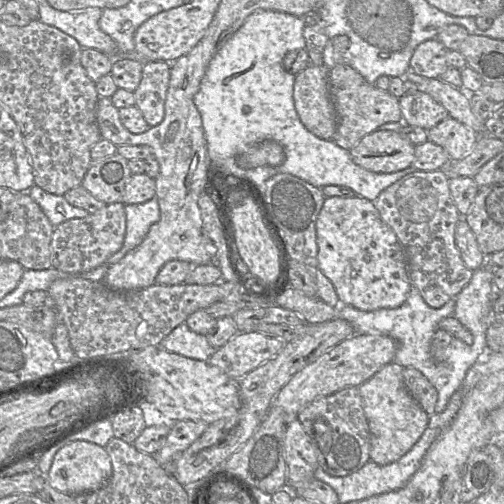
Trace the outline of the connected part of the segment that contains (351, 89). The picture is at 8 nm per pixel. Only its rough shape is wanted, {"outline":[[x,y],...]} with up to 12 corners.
{"outline":[[347,64],[329,69],[332,141],[350,151],[386,123],[399,98]]}

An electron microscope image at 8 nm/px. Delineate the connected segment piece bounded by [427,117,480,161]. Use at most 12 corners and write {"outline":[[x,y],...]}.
{"outline":[[448,117],[427,130],[450,161],[474,148],[480,135]]}

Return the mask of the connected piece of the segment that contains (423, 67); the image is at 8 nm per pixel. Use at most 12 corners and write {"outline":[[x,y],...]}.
{"outline":[[437,39],[420,43],[410,70],[439,78],[447,69],[447,49]]}

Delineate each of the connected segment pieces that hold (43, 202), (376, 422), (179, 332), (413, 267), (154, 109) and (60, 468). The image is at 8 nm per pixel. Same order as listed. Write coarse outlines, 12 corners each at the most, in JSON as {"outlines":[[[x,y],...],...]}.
{"outlines":[[[36,184],[26,193],[54,227],[84,218],[86,210]],[[393,361],[359,386],[370,460],[405,455],[430,415]],[[185,322],[159,345],[206,362],[216,350],[206,335]],[[445,169],[412,172],[373,203],[427,305],[474,271]],[[171,63],[143,64],[135,106],[149,127],[160,124]],[[75,441],[46,475],[57,491],[100,489],[112,476],[105,447]]]}

